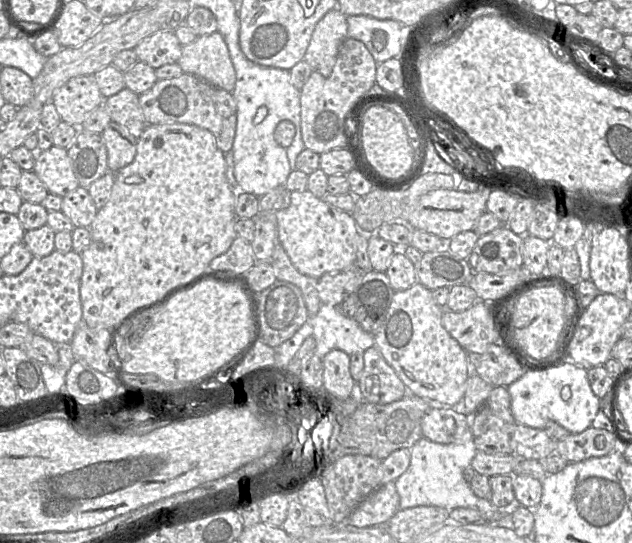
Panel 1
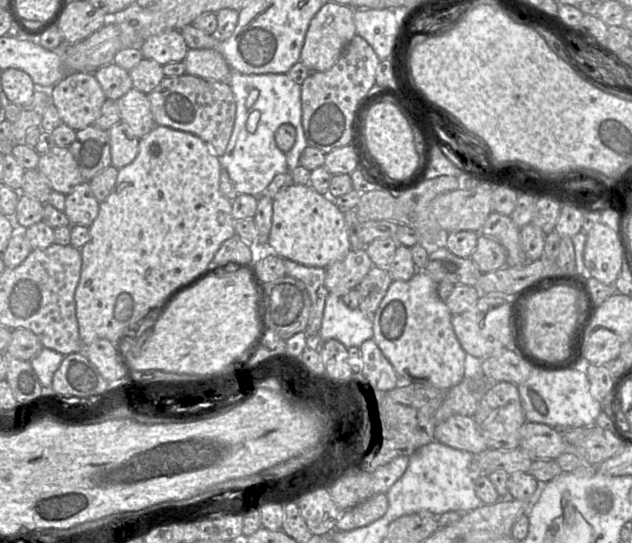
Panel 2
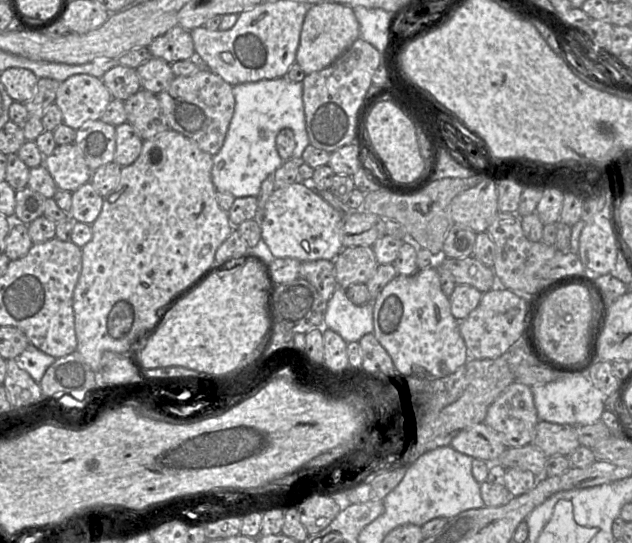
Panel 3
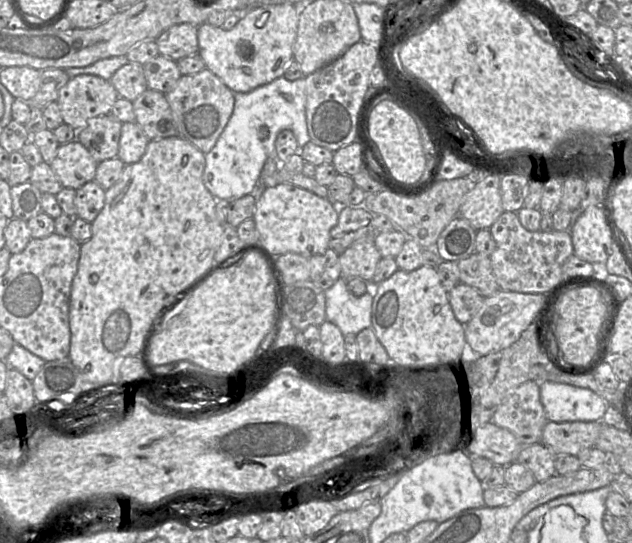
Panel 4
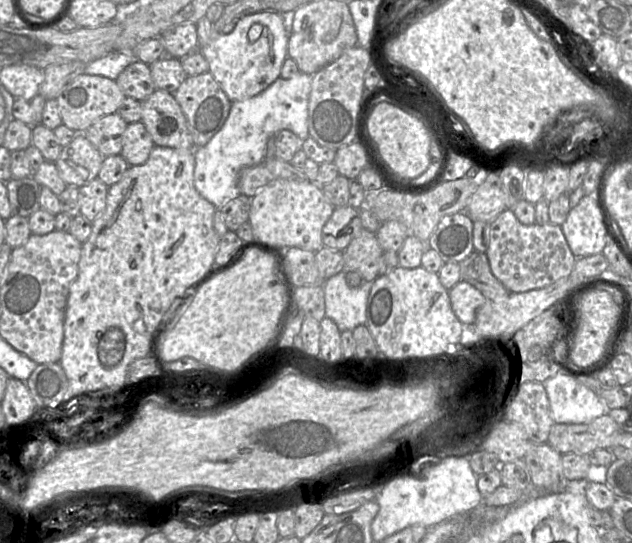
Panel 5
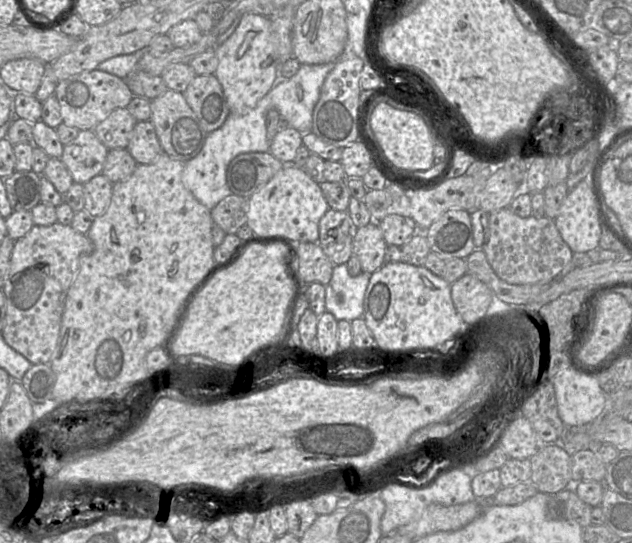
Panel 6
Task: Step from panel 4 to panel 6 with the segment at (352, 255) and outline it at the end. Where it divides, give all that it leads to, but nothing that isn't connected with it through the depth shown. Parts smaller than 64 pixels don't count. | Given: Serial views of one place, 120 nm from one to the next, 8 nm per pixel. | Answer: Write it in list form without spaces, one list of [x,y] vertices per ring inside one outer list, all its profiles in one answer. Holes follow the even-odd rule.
[[[372,221],[353,231],[353,255],[360,261],[362,271],[370,274],[383,266],[387,248],[378,223]]]

